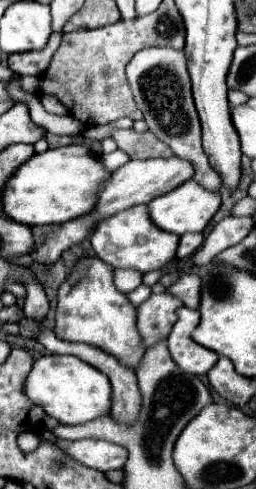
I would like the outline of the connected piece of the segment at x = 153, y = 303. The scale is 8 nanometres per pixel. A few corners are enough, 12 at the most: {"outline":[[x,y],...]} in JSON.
{"outline":[[169,292],[137,308],[145,350],[169,336],[183,304]]}

